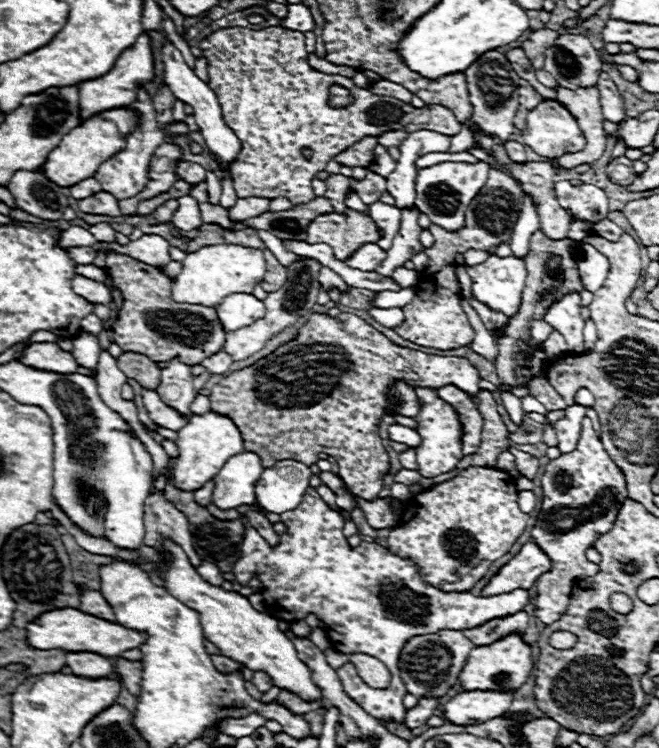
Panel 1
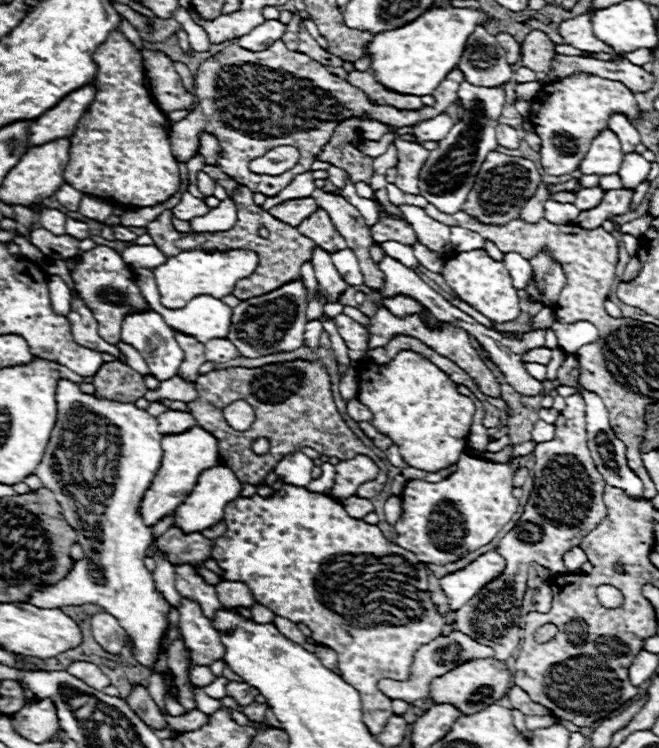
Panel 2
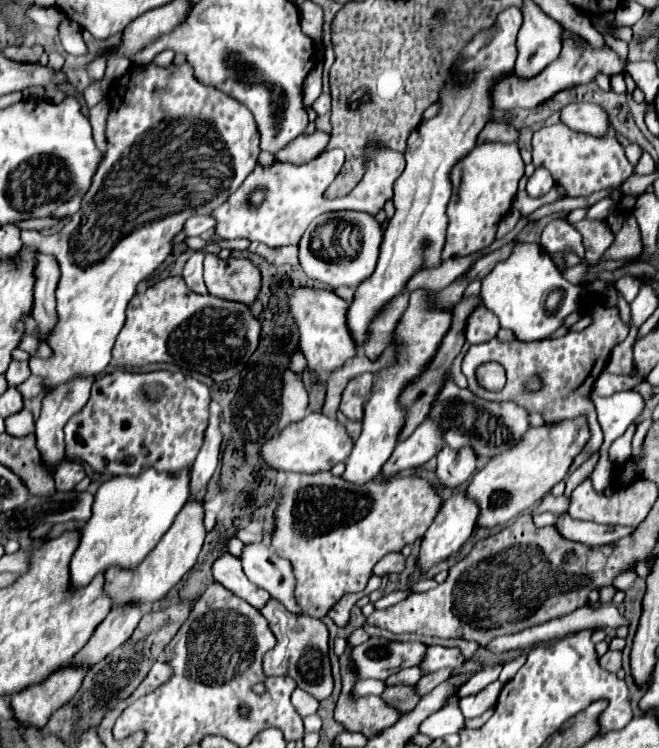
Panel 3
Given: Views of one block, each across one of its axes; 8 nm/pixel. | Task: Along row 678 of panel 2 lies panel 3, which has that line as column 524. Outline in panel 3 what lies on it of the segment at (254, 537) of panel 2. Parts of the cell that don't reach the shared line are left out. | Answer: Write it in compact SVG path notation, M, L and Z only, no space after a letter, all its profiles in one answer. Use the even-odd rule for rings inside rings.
M592 298L584 300L584 308L594 318L594 322L586 330L568 332L566 336L560 336L560 338L548 338L540 344L518 344L518 340L500 342L498 338L494 338L486 344L470 346L468 354L462 360L462 372L468 380L468 390L484 400L492 400L492 402L514 400L514 402L526 406L526 410L530 414L540 412L546 422L558 422L558 420L566 420L566 418L574 418L574 416L586 416L588 424L590 424L592 438L584 450L592 452L592 450L598 450L602 444L602 430L600 430L594 406L588 400L588 396L590 396L592 384L602 374L612 348L628 336L628 326L620 320L616 308L604 308L602 304L598 304ZM484 362L498 362L504 368L506 384L500 392L490 392L490 390L478 386L476 368ZM532 376L540 376L544 388L538 394L524 394L522 384L526 380L530 380Z

